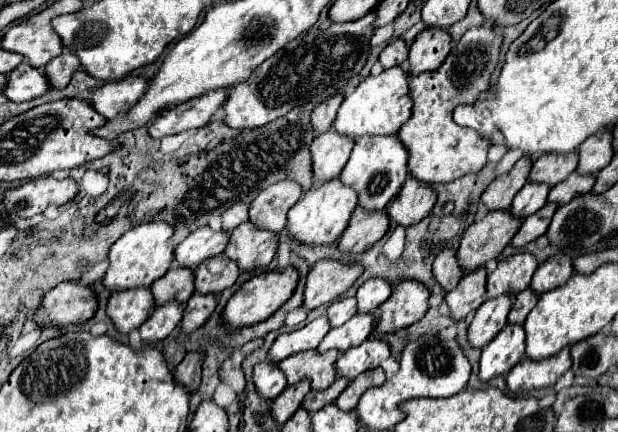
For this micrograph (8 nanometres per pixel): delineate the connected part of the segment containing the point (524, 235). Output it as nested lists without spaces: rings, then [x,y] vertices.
[[[548,203],[548,205],[544,205],[538,213],[526,217],[526,219],[522,221],[520,229],[516,231],[516,235],[512,237],[510,245],[514,245],[514,247],[526,247],[528,243],[532,243],[532,241],[536,241],[540,235],[544,235],[546,229],[548,229],[548,225],[550,225],[550,221],[552,221],[552,215],[554,215],[556,207],[558,207],[558,205]]]

